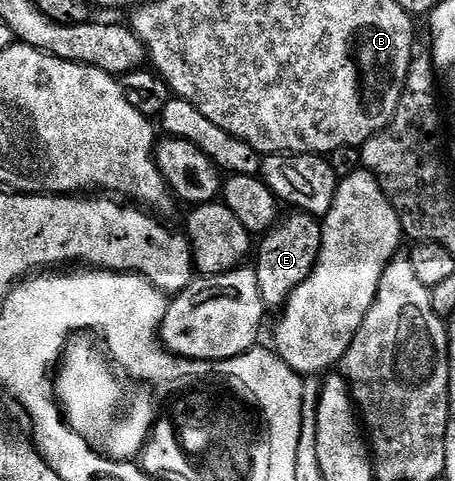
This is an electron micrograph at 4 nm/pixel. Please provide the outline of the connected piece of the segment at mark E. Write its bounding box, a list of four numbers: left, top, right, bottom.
[254,211,323,310]

